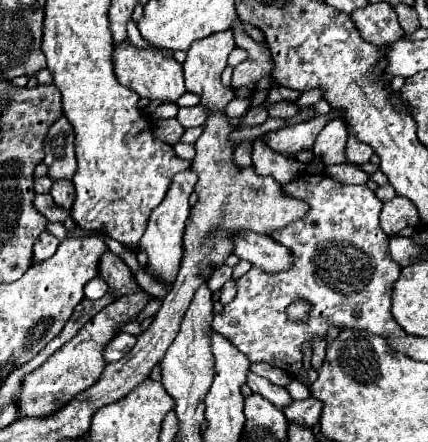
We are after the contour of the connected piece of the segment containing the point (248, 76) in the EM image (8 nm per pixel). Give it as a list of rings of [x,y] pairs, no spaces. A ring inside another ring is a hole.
[[[235,26],[233,30],[237,46],[247,50],[249,58],[235,66],[233,70],[233,88],[243,88],[249,84],[257,84],[261,78],[267,78],[273,74],[273,56],[267,46],[257,44],[253,38],[249,38],[241,26]]]

